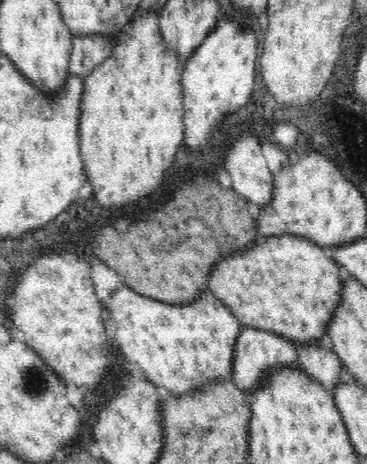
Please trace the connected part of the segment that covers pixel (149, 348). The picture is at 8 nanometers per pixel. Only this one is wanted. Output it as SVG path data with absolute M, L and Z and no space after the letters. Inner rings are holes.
M127 285L120 286L114 291L110 291L110 300L108 306L110 317L113 318L115 322L115 337L113 342L115 347L119 349L121 354L125 355L131 362L131 367L139 367L143 372L145 372L146 380L154 384L155 387L160 388L165 393L171 395L186 395L192 392L197 392L199 388L203 388L204 384L212 383L213 381L219 379L229 379L232 375L233 368L233 349L242 329L241 324L237 322L235 315L227 308L221 300L219 300L211 291L203 291L194 301L177 304L177 303L166 303L161 302L157 299L152 299L141 294L137 294L133 289Z

